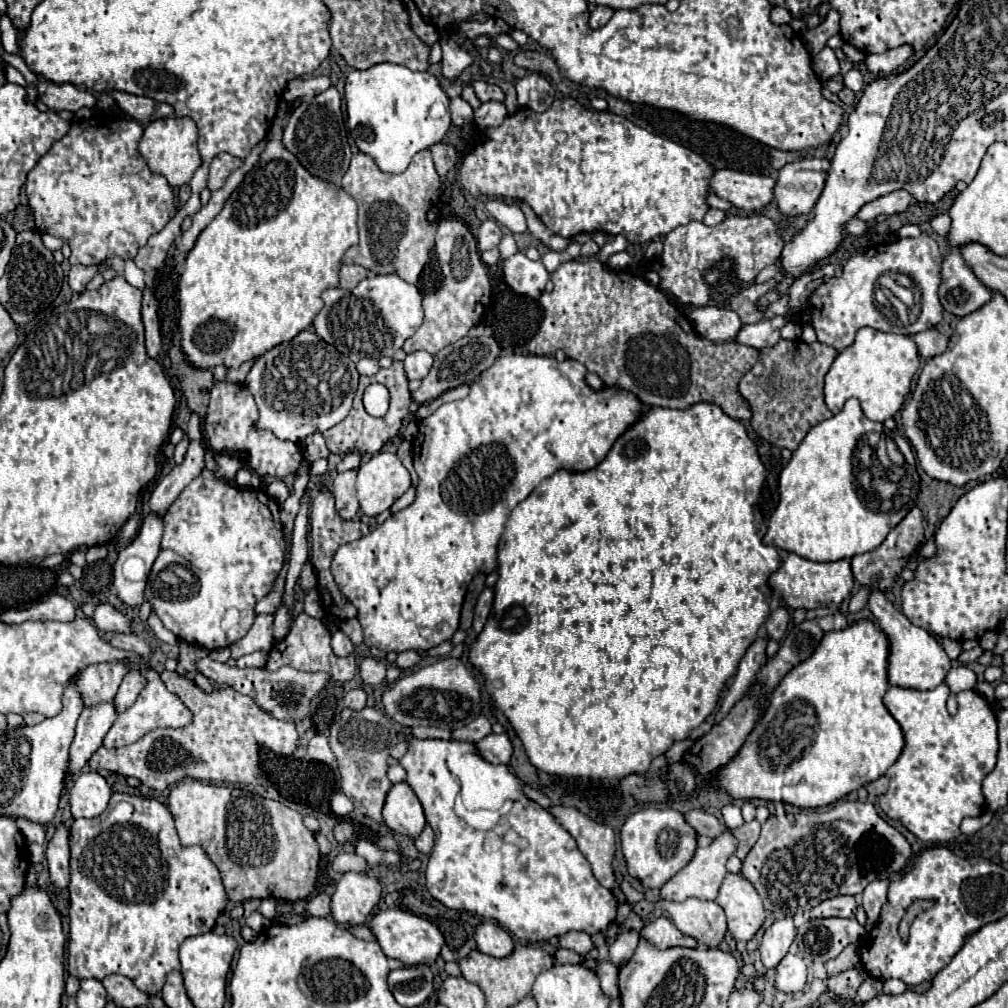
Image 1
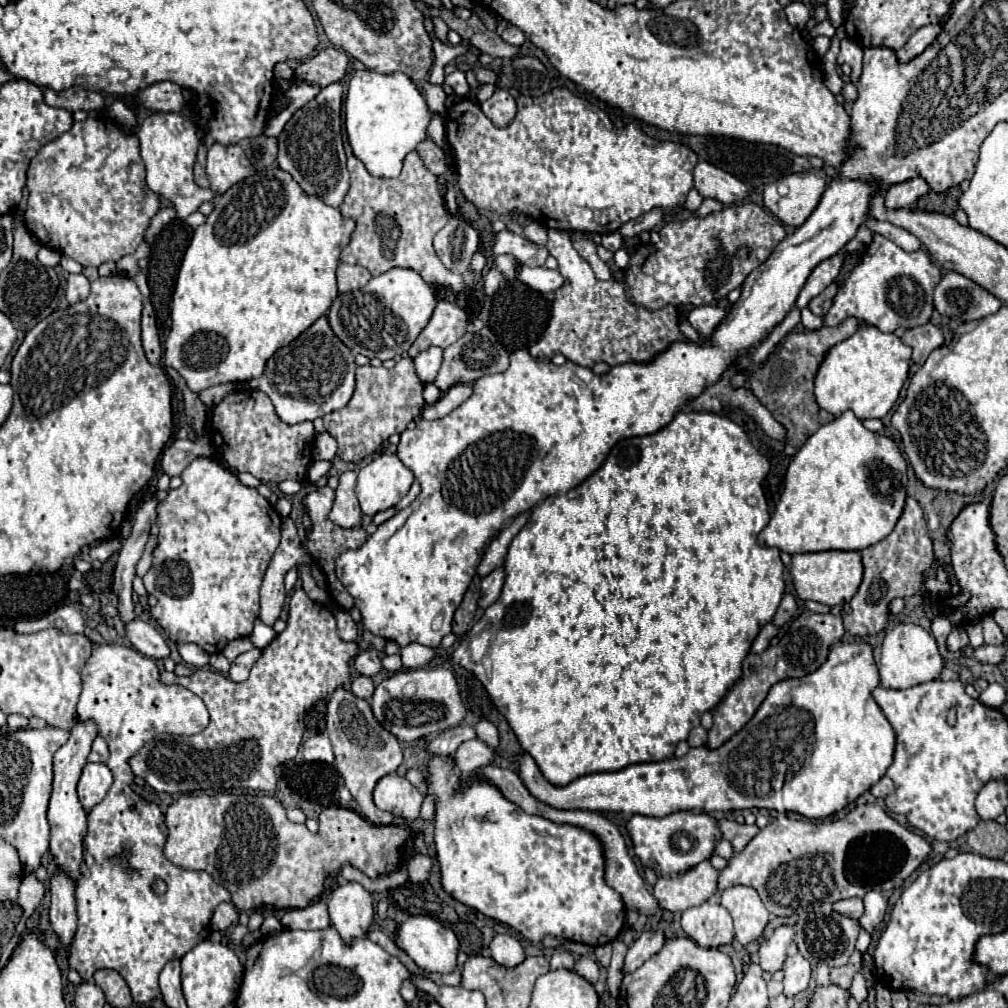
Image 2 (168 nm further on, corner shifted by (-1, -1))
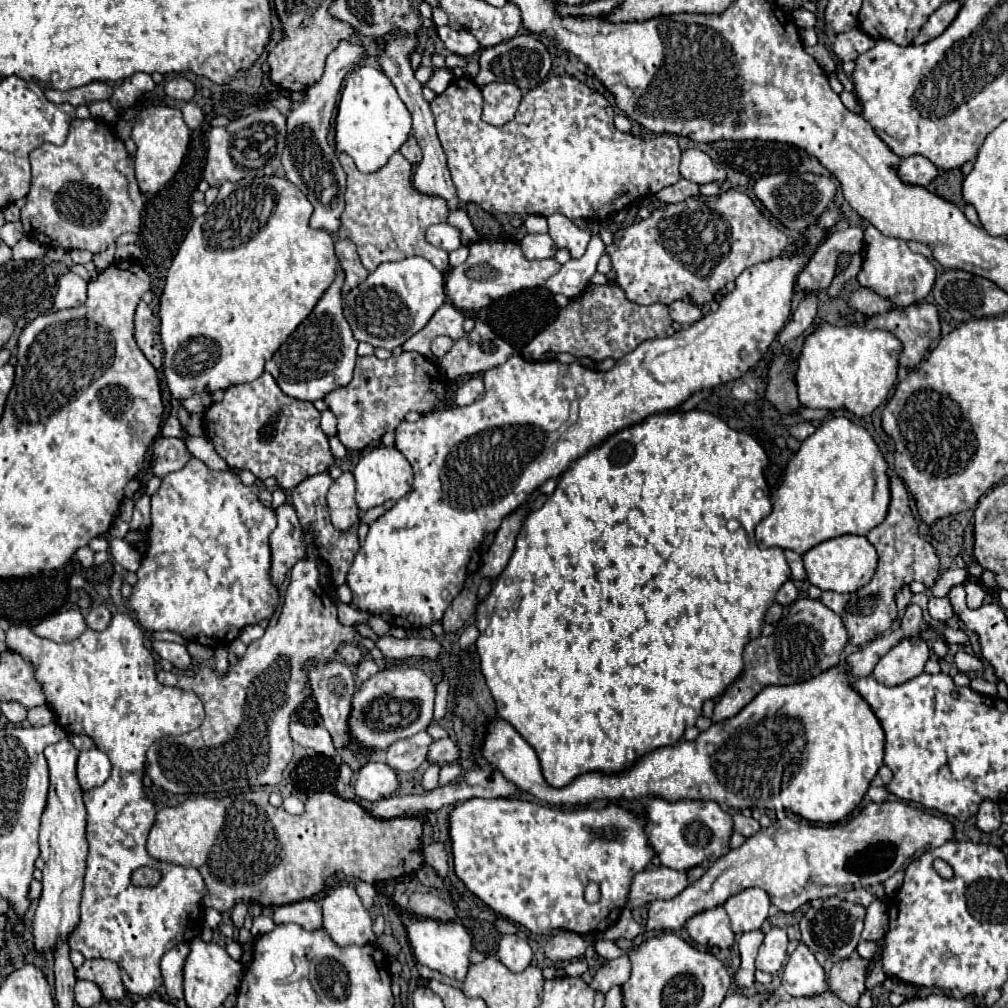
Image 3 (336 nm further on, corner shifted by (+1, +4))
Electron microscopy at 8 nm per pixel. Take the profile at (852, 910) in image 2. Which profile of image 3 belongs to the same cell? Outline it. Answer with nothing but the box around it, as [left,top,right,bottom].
[847,889,875,907]

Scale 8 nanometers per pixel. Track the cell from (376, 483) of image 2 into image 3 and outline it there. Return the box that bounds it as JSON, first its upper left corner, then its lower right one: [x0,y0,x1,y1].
[355,447,413,511]

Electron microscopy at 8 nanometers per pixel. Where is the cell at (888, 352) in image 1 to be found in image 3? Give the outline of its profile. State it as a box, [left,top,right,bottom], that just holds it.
[795,321,901,417]

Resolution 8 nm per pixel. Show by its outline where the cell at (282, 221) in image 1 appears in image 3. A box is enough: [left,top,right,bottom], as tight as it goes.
[159,177,339,401]

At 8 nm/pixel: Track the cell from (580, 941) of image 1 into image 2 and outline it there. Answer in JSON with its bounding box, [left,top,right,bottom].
[573,956,599,984]

